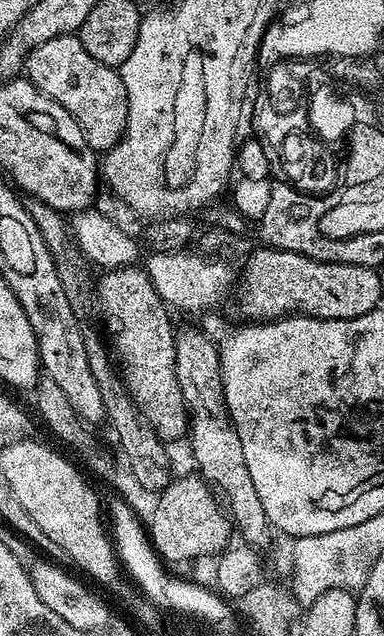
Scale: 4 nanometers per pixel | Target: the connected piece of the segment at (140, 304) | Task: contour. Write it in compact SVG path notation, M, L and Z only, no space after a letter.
M138 266L111 268L103 271L96 280L96 312L102 315L101 327L108 337L112 355L122 373L122 380L130 389L130 398L142 419L150 425L163 441L171 442L177 436L185 437L188 432L188 413L184 394L180 394L180 382L176 382L174 369L175 329L170 329L170 316L165 301L157 293L149 274Z

